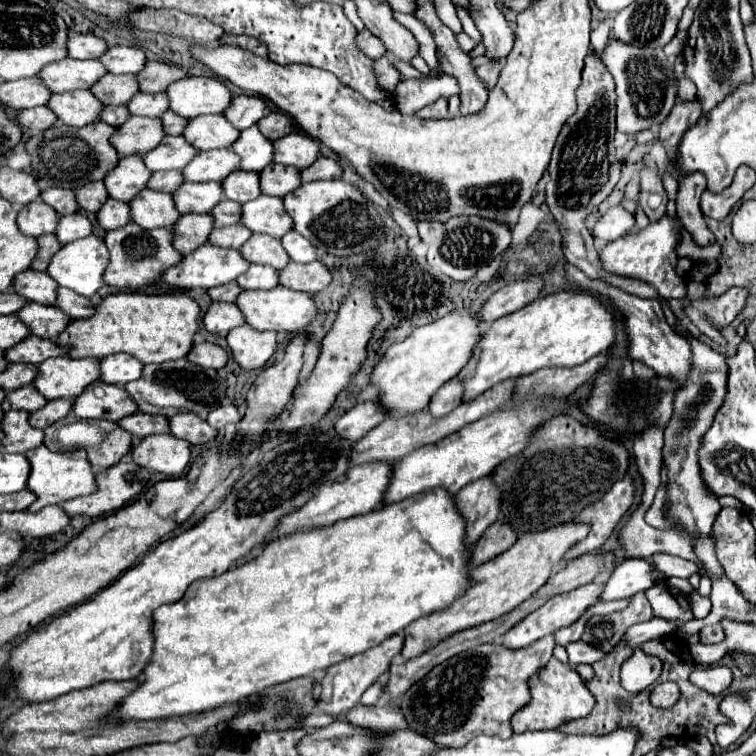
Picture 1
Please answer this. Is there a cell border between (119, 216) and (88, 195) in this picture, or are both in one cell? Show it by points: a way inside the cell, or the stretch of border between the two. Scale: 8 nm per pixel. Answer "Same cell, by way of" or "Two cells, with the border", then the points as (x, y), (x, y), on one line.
Two cells, with the border (94, 215), (97, 213), (97, 210), (100, 210), (100, 207), (104, 205), (104, 203), (110, 197)

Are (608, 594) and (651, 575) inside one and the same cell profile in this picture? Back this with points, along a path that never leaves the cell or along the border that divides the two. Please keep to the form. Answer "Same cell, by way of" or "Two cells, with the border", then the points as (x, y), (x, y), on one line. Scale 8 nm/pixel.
Same cell, by way of (618, 586)

